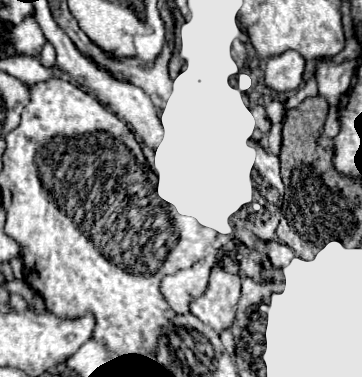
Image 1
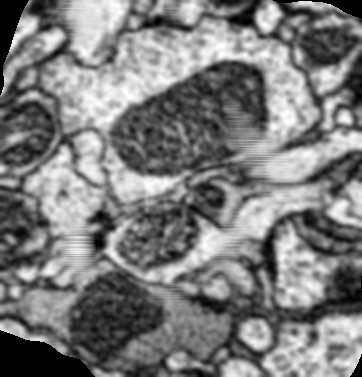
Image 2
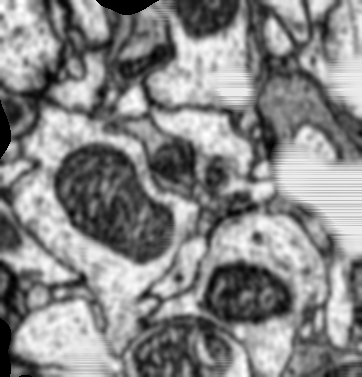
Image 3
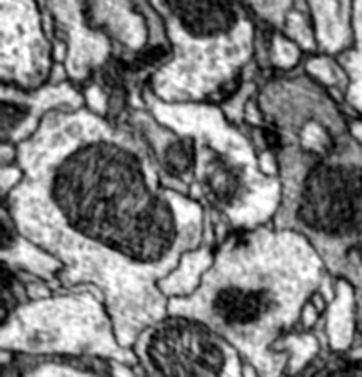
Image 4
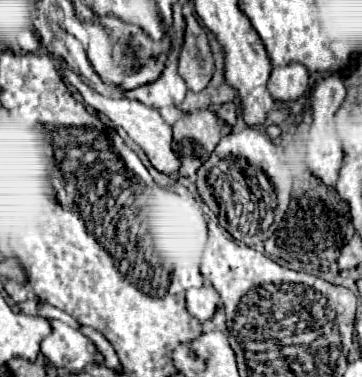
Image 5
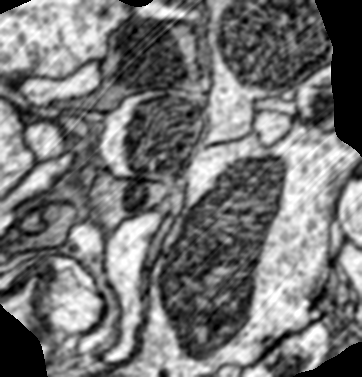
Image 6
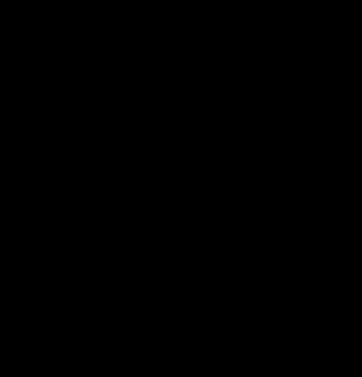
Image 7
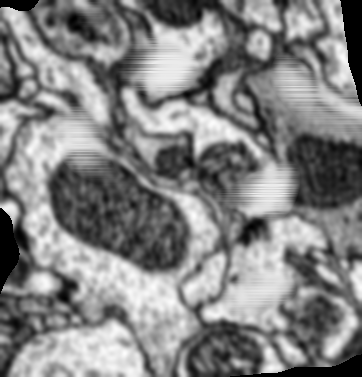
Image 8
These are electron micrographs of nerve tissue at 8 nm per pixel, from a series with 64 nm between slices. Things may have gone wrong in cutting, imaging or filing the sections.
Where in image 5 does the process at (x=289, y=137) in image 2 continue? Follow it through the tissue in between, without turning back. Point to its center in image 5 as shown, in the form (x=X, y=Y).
(x=99, y=251)

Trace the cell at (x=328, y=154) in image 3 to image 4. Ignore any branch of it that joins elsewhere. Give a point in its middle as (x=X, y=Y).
(x=315, y=137)

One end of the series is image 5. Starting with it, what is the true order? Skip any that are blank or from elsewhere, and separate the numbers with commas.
5, 6, 1, 2, 8, 4, 3

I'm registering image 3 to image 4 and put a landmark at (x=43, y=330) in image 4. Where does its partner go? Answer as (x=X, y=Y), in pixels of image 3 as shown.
(x=36, y=347)

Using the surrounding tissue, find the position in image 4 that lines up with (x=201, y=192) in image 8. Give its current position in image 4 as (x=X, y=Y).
(x=196, y=198)

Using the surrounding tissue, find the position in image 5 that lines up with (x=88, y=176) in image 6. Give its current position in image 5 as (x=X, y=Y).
(x=231, y=111)

